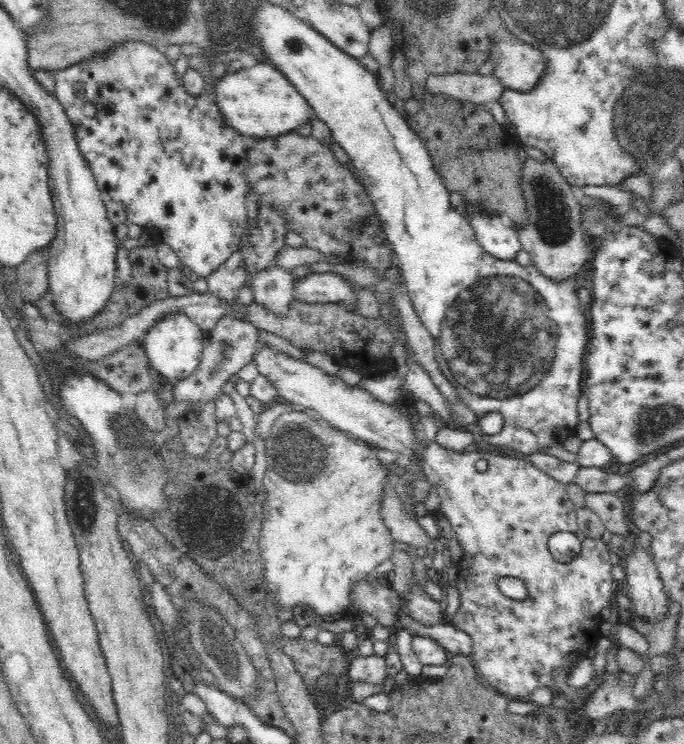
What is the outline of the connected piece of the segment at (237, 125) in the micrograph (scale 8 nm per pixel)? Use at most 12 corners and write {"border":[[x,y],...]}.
{"border":[[270,62],[227,72],[213,96],[244,138],[311,123],[308,101]]}

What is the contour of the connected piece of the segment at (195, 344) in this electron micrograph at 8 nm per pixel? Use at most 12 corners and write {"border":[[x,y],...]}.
{"border":[[166,314],[143,341],[172,383],[199,366],[206,336],[186,314]]}

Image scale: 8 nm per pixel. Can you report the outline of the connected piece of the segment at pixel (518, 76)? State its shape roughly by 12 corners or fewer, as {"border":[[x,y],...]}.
{"border":[[507,34],[489,60],[503,86],[531,91],[546,68],[541,50]]}

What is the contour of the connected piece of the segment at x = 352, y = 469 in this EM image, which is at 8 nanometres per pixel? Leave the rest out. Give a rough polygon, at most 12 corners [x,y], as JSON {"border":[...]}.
{"border":[[293,408],[265,439],[264,587],[317,616],[391,558],[377,449]]}

